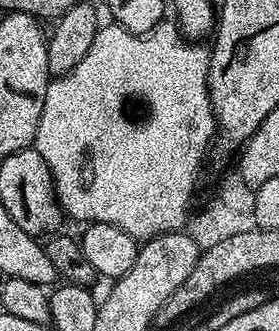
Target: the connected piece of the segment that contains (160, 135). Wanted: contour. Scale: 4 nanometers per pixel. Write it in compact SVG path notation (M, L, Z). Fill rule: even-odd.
M169 20L161 21L153 33L142 35L126 31L117 24L109 25L103 25L99 29L96 40L92 40L92 48L88 48L88 56L84 56L84 60L80 60L80 64L76 64L72 72L55 77L51 81L44 96L44 112L40 112L40 124L34 137L34 146L40 152L44 164L48 164L52 172L54 190L58 194L58 202L63 211L69 217L71 214L76 221L82 222L81 224L107 222L110 226L128 232L135 240L181 231L192 214L190 201L196 198L196 192L190 189L190 178L200 176L194 172L194 158L190 158L190 154L182 154L182 158L178 158L178 146L182 146L182 150L186 150L186 146L194 150L194 130L190 130L190 126L194 126L194 118L202 118L202 122L206 122L206 110L202 110L202 74L208 76L210 50L200 46L202 44L191 44L178 26ZM190 106L194 106L194 118L190 118L190 122L178 122L178 118L186 118L186 114L190 114Z

